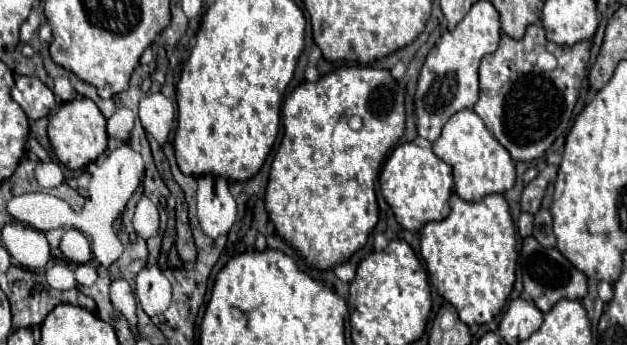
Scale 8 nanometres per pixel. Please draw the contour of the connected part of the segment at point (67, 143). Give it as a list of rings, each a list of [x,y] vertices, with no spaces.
[[[89,98],[65,102],[57,110],[57,114],[49,120],[47,132],[49,132],[49,140],[51,140],[51,146],[53,146],[55,156],[69,170],[85,168],[89,162],[95,162],[105,152],[105,148],[107,148],[105,118],[103,118],[103,114],[99,112],[99,108]]]

